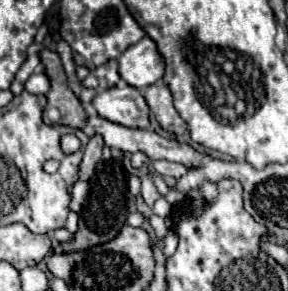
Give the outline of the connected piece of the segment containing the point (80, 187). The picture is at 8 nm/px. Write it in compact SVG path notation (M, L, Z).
M77 181L72 189L72 197L69 204L71 211L79 212L82 208L82 203L85 202L87 194L89 192L90 185L88 182Z

